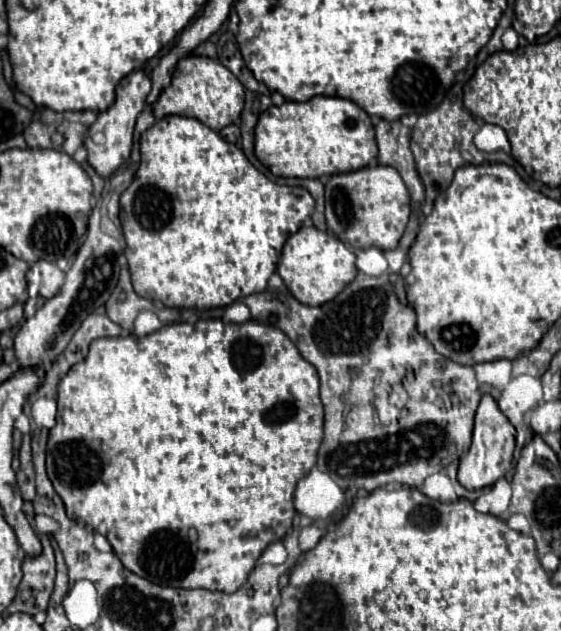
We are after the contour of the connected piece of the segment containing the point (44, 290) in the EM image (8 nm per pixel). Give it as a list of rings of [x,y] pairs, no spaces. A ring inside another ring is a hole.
[[[39,260],[28,270],[26,280],[29,297],[37,297],[38,294],[44,298],[51,298],[59,292],[65,280],[65,272],[61,272],[55,262]]]

